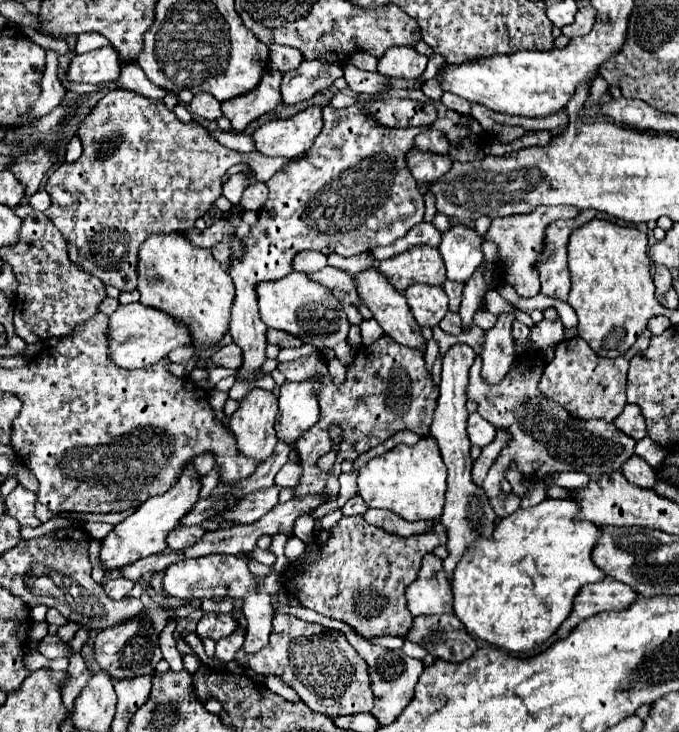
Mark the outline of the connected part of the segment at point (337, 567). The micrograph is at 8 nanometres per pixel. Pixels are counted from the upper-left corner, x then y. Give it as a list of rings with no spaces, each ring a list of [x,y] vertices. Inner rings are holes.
[[[356,514],[344,516],[330,532],[332,538],[322,546],[320,560],[312,566],[294,564],[290,580],[288,574],[284,574],[282,586],[288,588],[304,608],[346,622],[360,636],[406,636],[414,618],[406,606],[404,590],[418,576],[422,556],[446,542],[442,524],[426,534],[400,538],[366,524],[364,516]]]

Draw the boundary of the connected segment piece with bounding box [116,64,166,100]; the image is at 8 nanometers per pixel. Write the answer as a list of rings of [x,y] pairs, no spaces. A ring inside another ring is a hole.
[[[124,64],[122,66],[122,74],[116,80],[116,88],[130,90],[136,94],[144,94],[144,96],[154,98],[154,100],[162,100],[164,96],[158,96],[158,94],[166,94],[166,90],[150,84],[148,78],[144,76],[144,72],[136,64]]]

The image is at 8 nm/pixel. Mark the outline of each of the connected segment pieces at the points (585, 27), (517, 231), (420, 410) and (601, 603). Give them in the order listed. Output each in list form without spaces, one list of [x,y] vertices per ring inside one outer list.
[[[586,6],[586,8],[580,8],[578,14],[576,14],[576,20],[568,26],[562,28],[562,34],[568,36],[568,38],[578,38],[578,36],[586,36],[586,32],[592,30],[592,24],[594,24],[594,12]]]
[[[536,206],[530,214],[514,214],[514,216],[492,220],[492,226],[488,228],[484,238],[498,244],[498,250],[500,250],[498,270],[500,270],[500,274],[504,274],[502,278],[508,284],[512,284],[520,296],[526,296],[526,298],[536,296],[540,290],[538,270],[534,270],[534,262],[536,262],[542,242],[544,242],[544,228],[550,222],[573,219],[578,214],[580,214],[580,210],[574,206]]]
[[[382,336],[370,346],[360,346],[356,350],[354,364],[348,368],[348,378],[342,386],[334,386],[326,372],[326,360],[320,354],[310,354],[298,358],[294,362],[278,364],[278,370],[286,376],[286,380],[302,380],[312,374],[324,374],[324,388],[320,394],[320,410],[322,418],[316,426],[306,430],[296,440],[298,460],[302,466],[300,482],[292,488],[294,498],[306,498],[310,494],[320,494],[326,484],[326,476],[330,472],[322,472],[316,468],[316,462],[322,454],[332,450],[330,428],[340,426],[342,442],[338,444],[336,464],[332,474],[340,476],[342,460],[356,460],[362,452],[386,442],[398,430],[412,430],[420,436],[430,432],[430,422],[434,414],[434,402],[438,398],[438,388],[432,382],[424,366],[424,354],[418,348],[408,348],[404,344],[394,342],[390,336]]]
[[[610,576],[604,578],[604,582],[598,584],[586,584],[578,592],[578,598],[574,600],[574,610],[570,618],[558,628],[558,638],[566,638],[582,620],[610,610],[626,610],[632,606],[632,602],[638,598],[638,594],[624,582],[612,580]]]

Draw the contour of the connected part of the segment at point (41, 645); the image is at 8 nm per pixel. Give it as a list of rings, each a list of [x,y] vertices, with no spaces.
[[[44,636],[38,644],[36,644],[36,650],[40,654],[44,654],[46,658],[58,658],[58,656],[68,656],[68,650],[64,648],[64,642],[58,638],[58,636]]]

